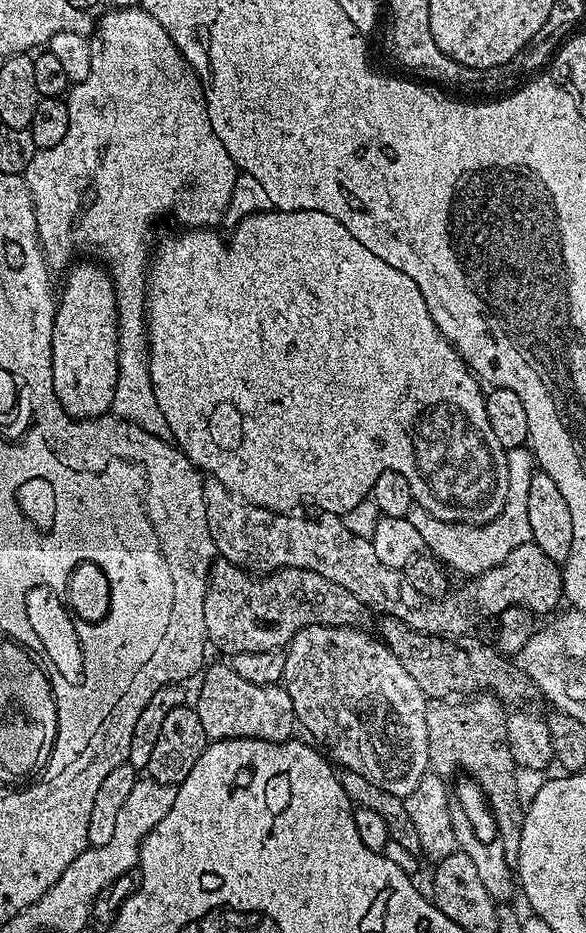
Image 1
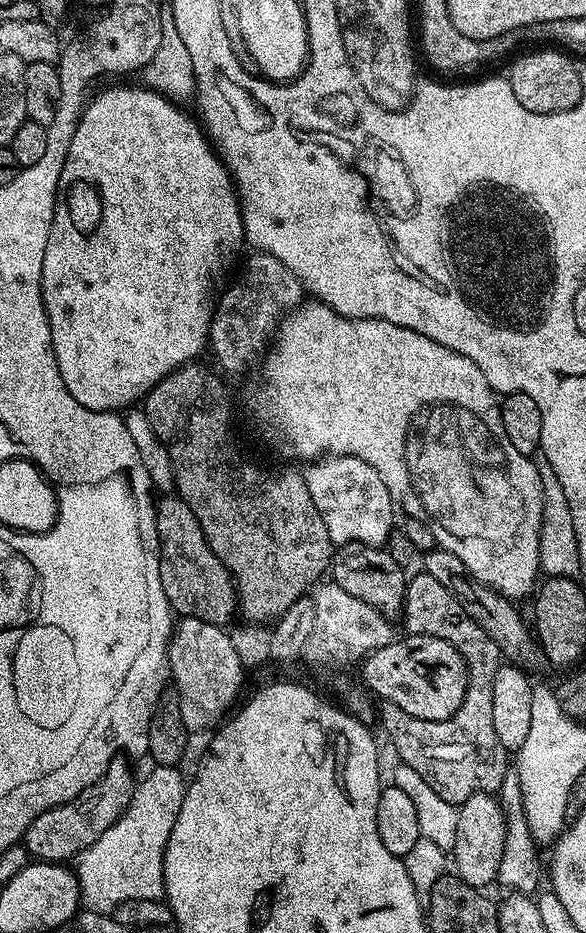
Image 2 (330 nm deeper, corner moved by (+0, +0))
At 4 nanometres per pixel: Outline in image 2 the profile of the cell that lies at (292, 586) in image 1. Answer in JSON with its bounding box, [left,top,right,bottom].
[155,494,238,626]

